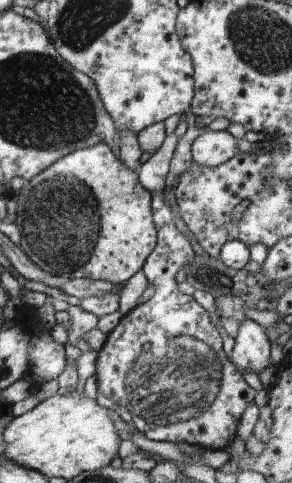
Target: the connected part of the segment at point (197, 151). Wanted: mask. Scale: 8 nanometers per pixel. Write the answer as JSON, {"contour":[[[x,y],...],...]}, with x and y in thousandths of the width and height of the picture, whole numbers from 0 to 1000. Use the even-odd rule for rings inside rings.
{"contour":[[[774,269],[702,271],[654,296],[658,333],[702,346],[753,344],[808,317],[812,288]]]}

